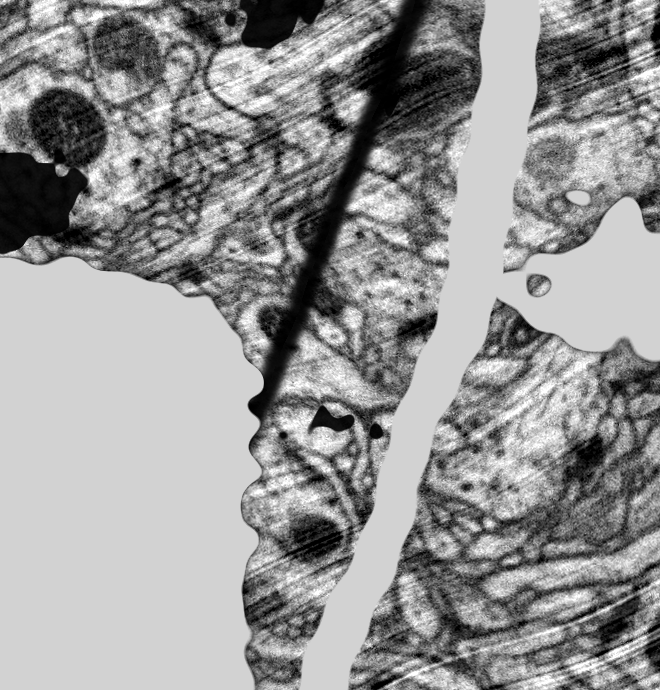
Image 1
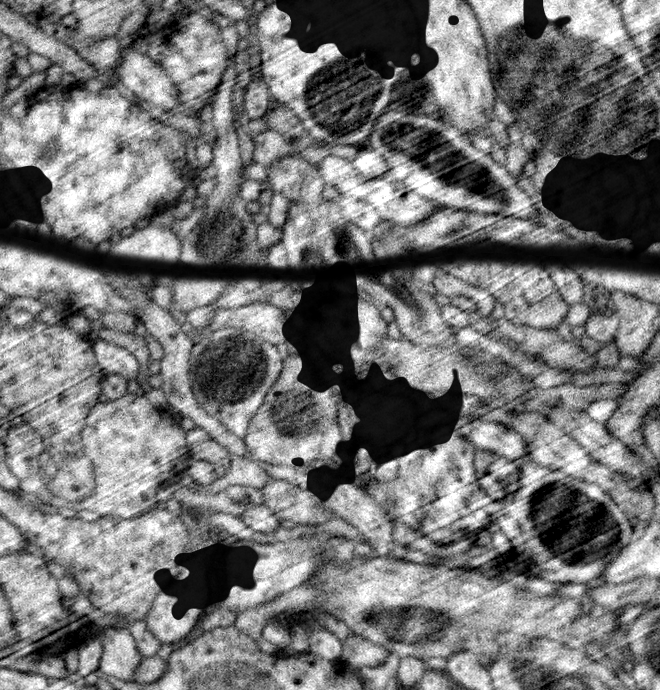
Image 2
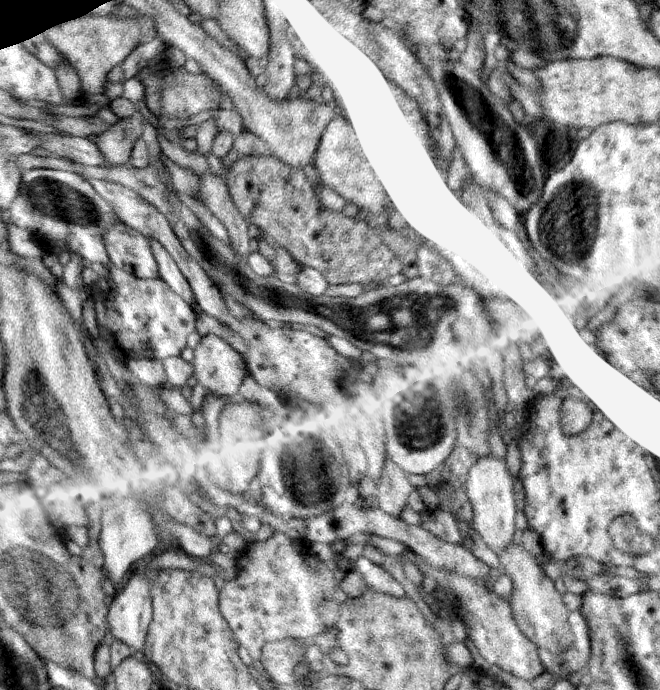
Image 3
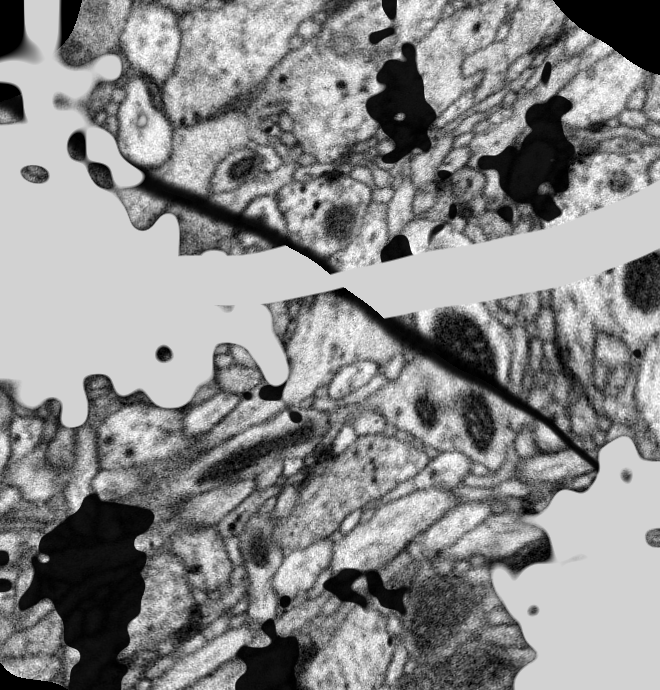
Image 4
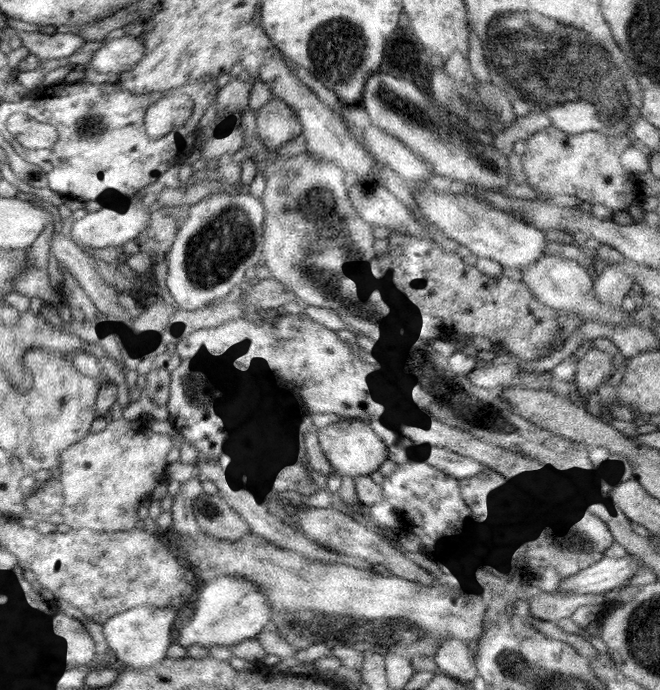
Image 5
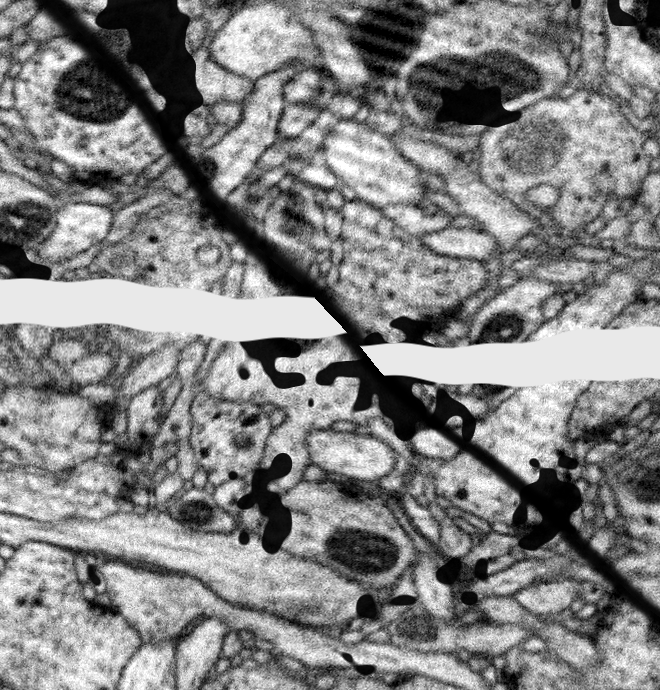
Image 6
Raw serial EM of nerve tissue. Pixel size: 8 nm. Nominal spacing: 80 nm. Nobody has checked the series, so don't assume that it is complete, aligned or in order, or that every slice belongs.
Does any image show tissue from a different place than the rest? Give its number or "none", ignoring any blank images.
none

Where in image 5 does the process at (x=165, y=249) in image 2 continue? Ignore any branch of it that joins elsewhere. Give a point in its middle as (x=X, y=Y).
(x=113, y=225)

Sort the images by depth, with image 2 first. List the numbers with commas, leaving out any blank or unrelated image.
2, 3, 5, 4, 1, 6

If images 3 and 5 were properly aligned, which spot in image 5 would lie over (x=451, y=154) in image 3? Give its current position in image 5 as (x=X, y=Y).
(x=450, y=196)

